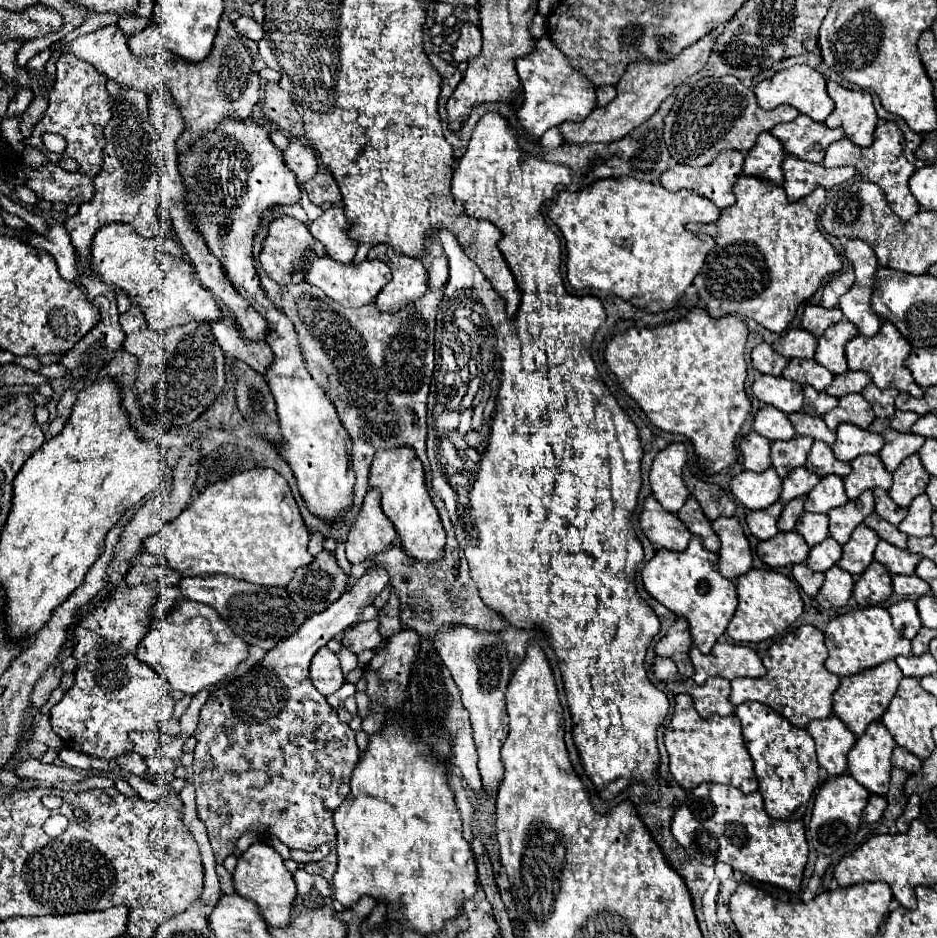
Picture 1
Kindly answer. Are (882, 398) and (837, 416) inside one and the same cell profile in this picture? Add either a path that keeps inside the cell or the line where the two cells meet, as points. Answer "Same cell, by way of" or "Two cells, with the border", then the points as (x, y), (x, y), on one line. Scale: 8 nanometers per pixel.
Two cells, with the border (861, 394), (870, 403), (870, 406), (873, 408), (876, 418)

